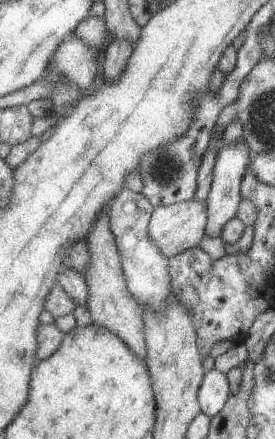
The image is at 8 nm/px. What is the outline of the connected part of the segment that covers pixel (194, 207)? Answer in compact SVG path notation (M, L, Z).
M191 200L156 209L151 235L157 245L172 258L191 248L200 247L209 223L209 206L203 200Z

